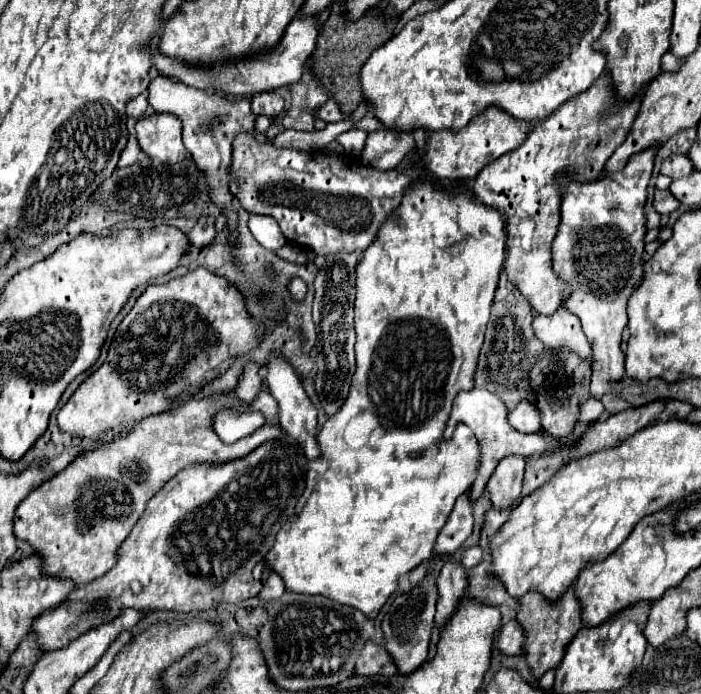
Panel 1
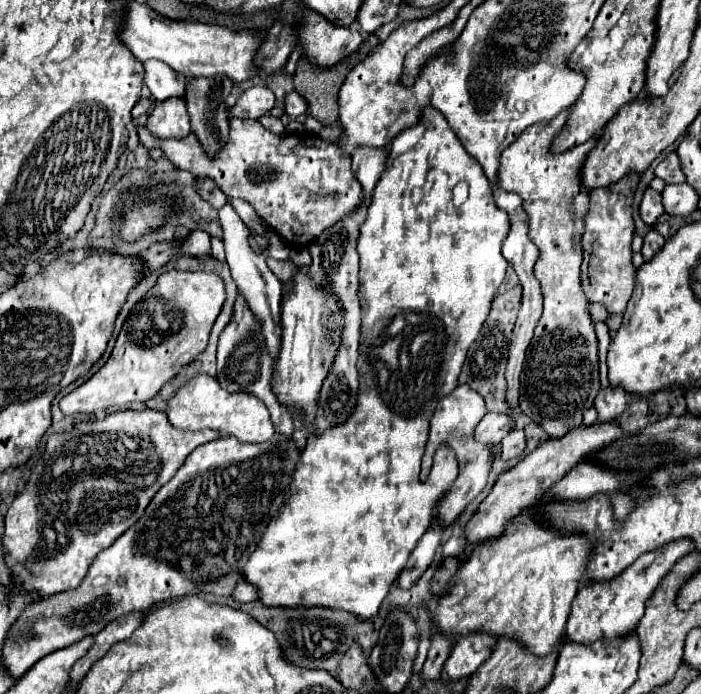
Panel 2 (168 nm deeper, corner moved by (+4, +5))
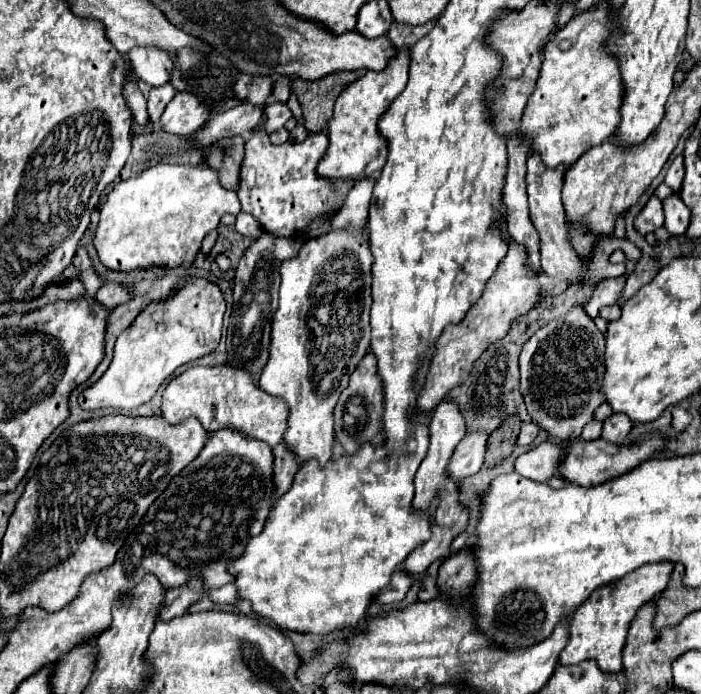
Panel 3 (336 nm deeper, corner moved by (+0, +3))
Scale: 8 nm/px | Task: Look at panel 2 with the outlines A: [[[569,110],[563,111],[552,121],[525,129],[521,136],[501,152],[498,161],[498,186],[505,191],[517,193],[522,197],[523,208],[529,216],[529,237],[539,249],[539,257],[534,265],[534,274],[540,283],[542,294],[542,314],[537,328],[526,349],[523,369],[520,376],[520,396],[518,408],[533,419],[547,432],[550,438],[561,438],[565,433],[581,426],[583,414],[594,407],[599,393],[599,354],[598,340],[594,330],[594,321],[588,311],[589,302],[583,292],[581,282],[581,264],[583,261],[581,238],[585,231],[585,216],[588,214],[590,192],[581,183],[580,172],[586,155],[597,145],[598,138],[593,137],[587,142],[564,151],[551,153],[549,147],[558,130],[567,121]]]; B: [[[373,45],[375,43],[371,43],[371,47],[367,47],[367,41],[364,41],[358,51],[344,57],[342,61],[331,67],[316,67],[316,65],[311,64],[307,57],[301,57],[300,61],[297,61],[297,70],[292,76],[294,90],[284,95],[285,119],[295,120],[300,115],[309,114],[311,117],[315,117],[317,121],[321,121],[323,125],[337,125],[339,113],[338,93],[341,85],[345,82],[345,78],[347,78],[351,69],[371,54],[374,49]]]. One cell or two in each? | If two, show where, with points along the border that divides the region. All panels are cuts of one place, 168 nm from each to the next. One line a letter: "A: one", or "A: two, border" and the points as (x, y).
A: one
B: two, border (293, 90), (304, 99), (308, 113)

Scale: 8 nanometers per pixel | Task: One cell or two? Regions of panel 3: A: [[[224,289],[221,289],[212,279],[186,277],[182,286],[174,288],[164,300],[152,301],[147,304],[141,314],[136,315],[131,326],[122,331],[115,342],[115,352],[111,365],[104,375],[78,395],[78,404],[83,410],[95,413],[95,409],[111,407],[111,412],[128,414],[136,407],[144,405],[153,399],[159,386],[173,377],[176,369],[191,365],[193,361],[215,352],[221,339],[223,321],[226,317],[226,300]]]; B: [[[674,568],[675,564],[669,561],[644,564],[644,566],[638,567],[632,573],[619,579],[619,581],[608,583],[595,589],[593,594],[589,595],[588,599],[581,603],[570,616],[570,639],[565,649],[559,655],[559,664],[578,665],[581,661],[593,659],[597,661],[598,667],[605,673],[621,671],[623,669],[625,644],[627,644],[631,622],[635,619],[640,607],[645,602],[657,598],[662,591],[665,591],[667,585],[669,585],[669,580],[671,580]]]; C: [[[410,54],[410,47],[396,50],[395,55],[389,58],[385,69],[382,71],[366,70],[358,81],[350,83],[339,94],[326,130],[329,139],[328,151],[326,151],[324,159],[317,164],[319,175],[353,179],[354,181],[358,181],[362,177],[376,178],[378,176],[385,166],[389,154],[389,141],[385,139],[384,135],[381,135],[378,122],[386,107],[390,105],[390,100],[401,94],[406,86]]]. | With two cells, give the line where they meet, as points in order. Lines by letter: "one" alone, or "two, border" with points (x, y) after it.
A: one
B: one
C: one

